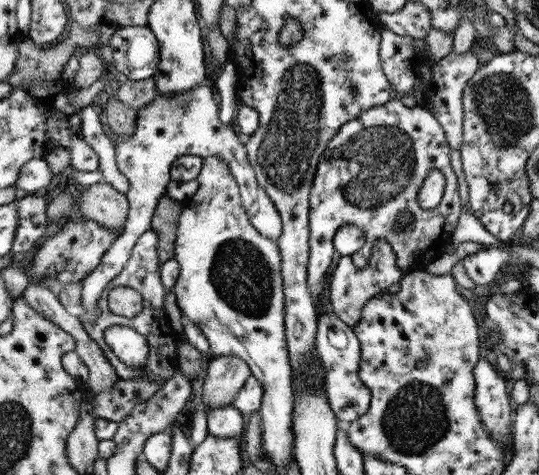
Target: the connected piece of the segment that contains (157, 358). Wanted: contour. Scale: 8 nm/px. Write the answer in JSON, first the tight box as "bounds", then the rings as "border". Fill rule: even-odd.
{"bounds":[82,228,180,383],"border":[[[150,228],[146,233],[143,233],[138,241],[135,243],[131,253],[130,261],[126,263],[123,270],[101,291],[101,296],[98,300],[96,319],[90,323],[85,321],[82,325],[87,331],[87,334],[97,343],[97,346],[103,351],[105,358],[113,365],[117,377],[122,380],[134,380],[140,376],[148,376],[149,378],[162,378],[163,383],[170,379],[175,373],[179,371],[178,363],[178,348],[180,334],[169,325],[167,312],[165,311],[165,289],[161,284],[161,271],[159,267],[158,258],[158,236],[157,233]],[[118,286],[130,286],[141,294],[143,308],[142,311],[133,318],[126,318],[113,314],[108,305],[108,294],[112,288]],[[121,325],[133,328],[142,334],[149,345],[149,354],[144,368],[131,368],[127,364],[123,364],[114,352],[109,348],[105,342],[104,332],[110,326]]]}

